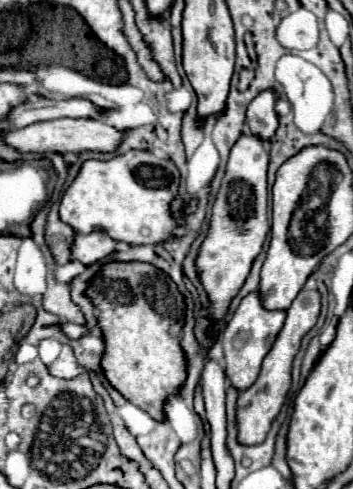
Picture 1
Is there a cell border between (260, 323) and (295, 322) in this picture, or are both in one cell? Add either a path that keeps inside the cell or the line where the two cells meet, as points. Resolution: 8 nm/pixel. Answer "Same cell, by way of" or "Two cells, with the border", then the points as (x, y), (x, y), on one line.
Two cells, with the border (262, 363), (267, 351), (270, 351), (271, 345), (275, 342), (275, 335), (278, 335), (279, 329), (283, 326), (283, 319), (286, 319), (286, 311)

